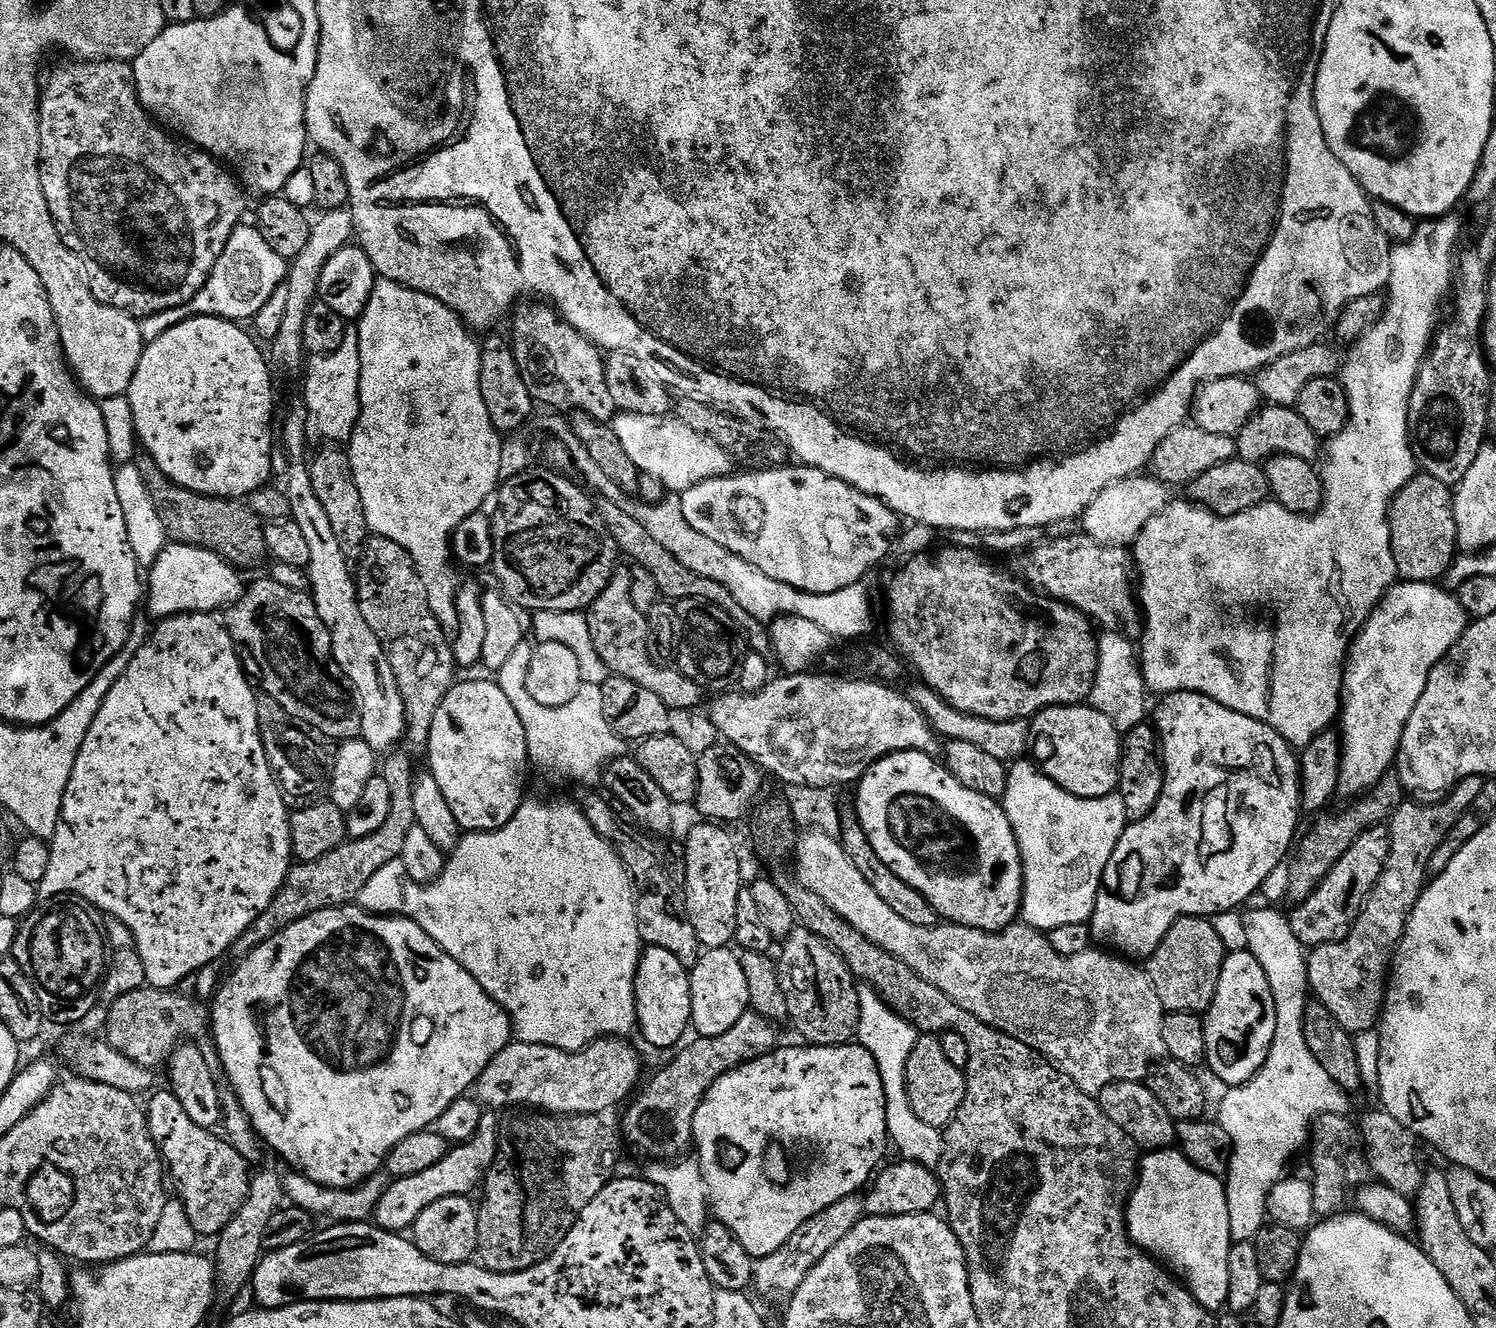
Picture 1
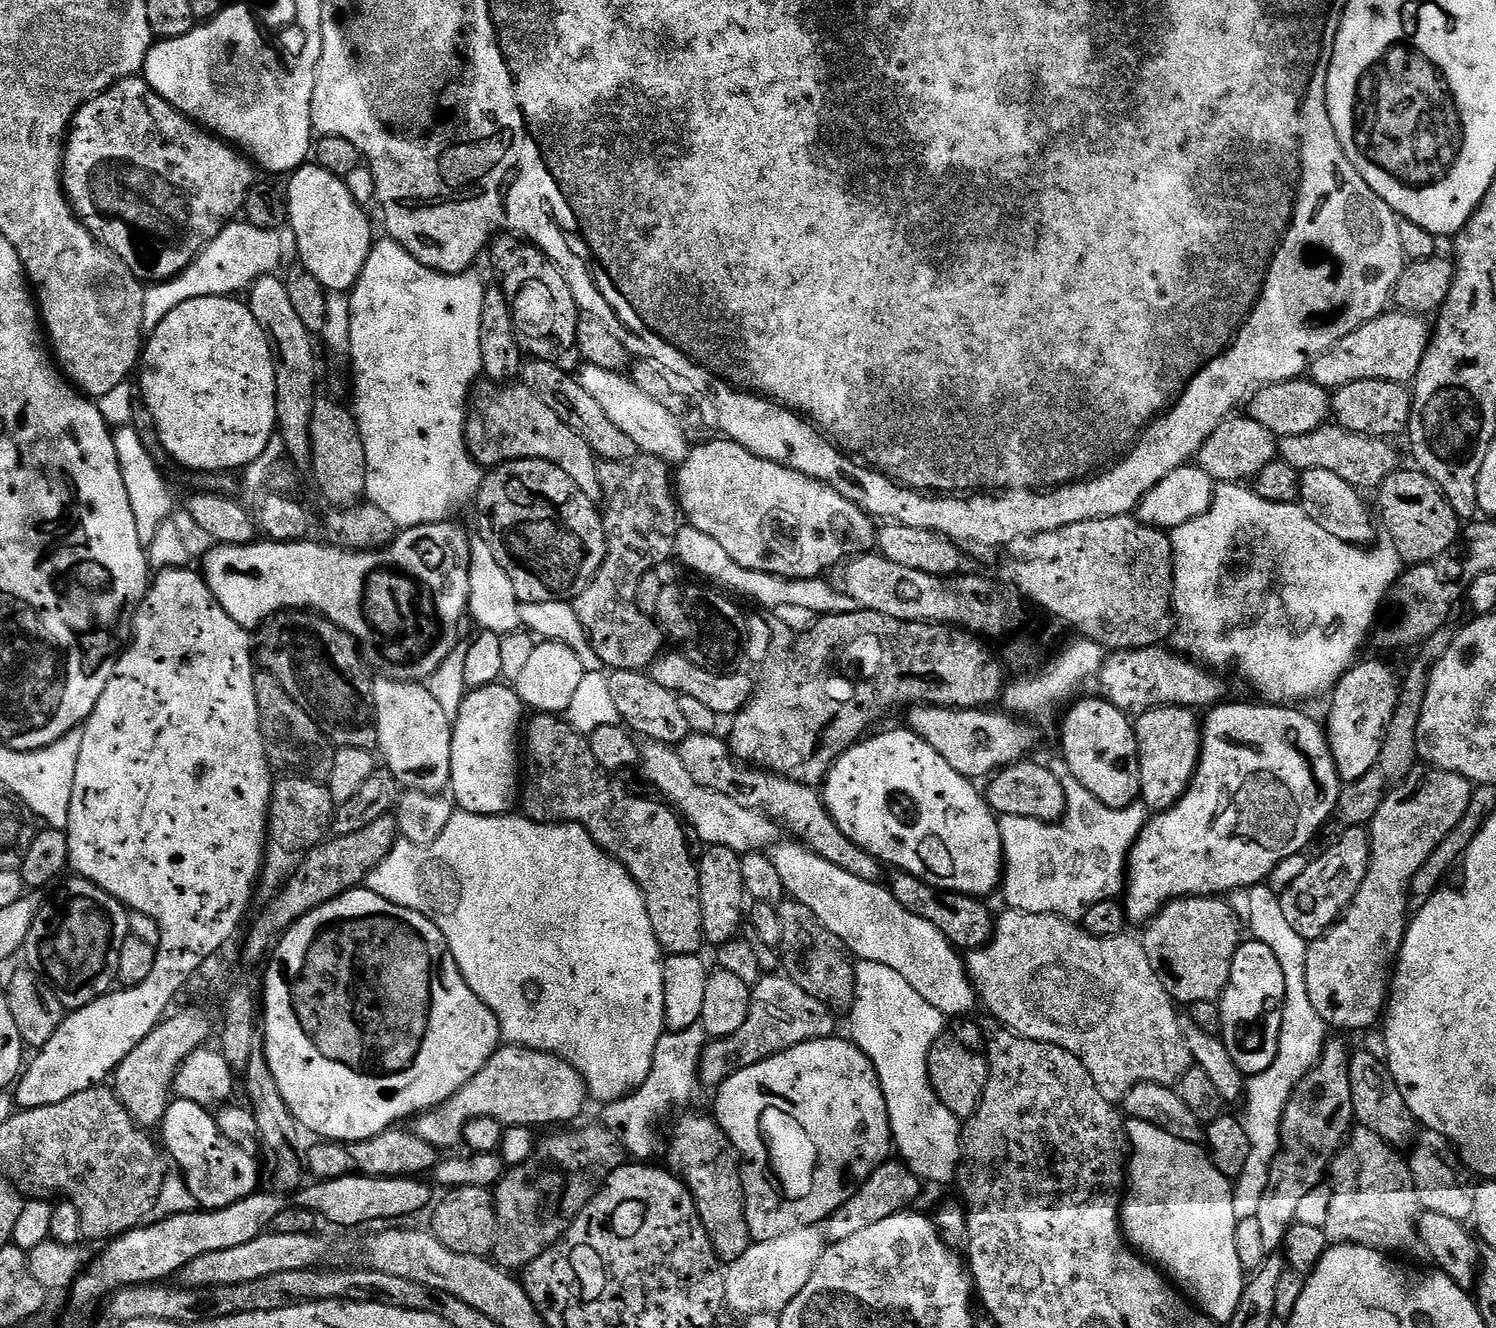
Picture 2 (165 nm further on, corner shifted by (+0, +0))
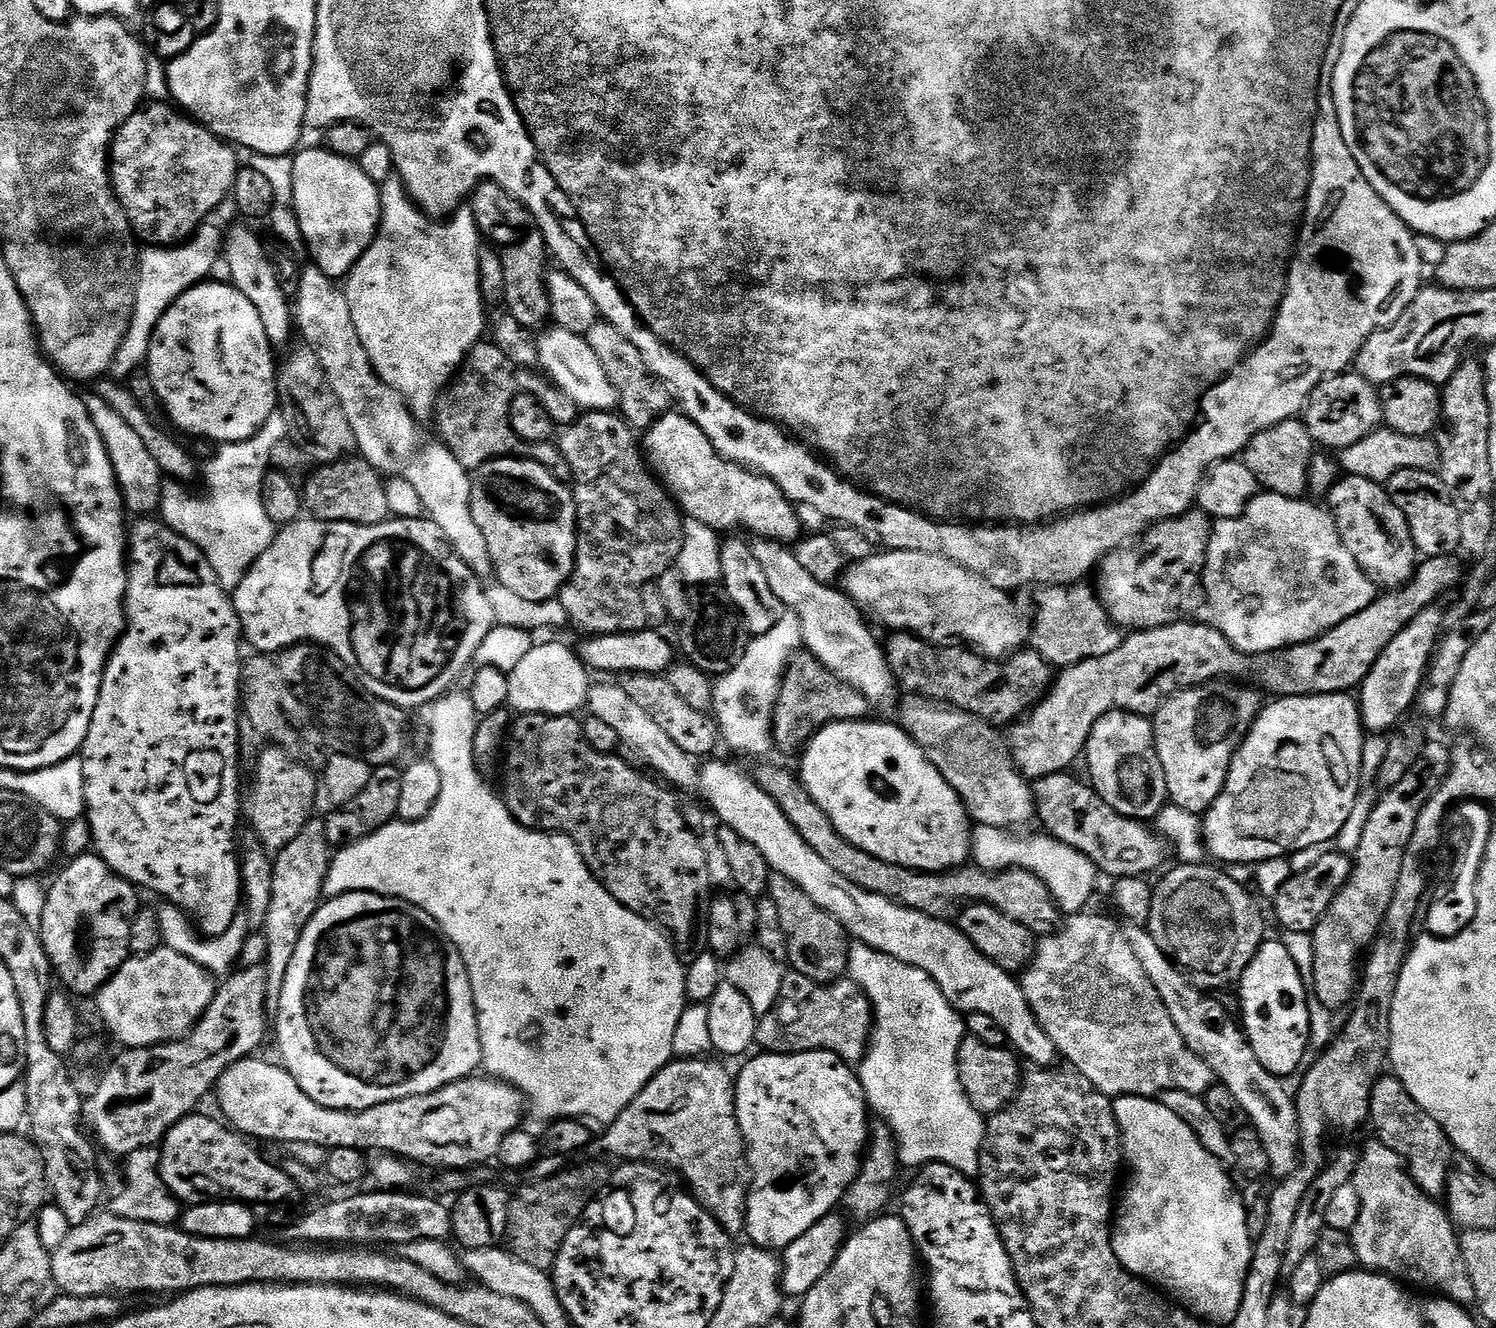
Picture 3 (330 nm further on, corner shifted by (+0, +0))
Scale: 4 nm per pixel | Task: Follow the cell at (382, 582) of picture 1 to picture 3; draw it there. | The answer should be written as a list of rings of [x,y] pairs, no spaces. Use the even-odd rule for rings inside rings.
[[[349,457],[338,463],[321,465],[315,469],[305,479],[302,488],[302,502],[307,513],[315,520],[378,525],[389,519],[391,515],[386,485],[379,469],[370,466],[363,458]]]

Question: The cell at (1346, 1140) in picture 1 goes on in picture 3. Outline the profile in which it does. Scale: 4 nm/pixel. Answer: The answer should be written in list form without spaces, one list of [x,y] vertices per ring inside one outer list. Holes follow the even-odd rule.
[[[1375,1138],[1369,1140],[1365,1148],[1359,1149],[1360,1161],[1356,1163],[1354,1177],[1358,1196],[1362,1198],[1362,1214],[1358,1214],[1358,1222],[1352,1228],[1350,1235],[1359,1267],[1369,1272],[1393,1277],[1408,1286],[1421,1284],[1424,1288],[1433,1288],[1436,1291],[1433,1293],[1461,1306],[1475,1305],[1476,1291],[1474,1282],[1470,1282],[1470,1270],[1466,1266],[1466,1258],[1462,1258],[1458,1228],[1453,1224],[1445,1205],[1437,1202],[1416,1185],[1414,1178],[1408,1173],[1404,1159],[1394,1154],[1390,1146]]]

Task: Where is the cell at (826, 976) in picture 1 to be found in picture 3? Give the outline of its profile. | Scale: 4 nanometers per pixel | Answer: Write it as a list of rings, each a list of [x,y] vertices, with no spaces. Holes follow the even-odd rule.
[[[773,875],[768,882],[767,895],[778,906],[778,918],[782,918],[782,930],[788,939],[787,963],[791,971],[802,974],[819,984],[833,983],[847,973],[848,970],[848,949],[850,947],[849,937],[844,928],[832,917],[822,910],[790,878]]]

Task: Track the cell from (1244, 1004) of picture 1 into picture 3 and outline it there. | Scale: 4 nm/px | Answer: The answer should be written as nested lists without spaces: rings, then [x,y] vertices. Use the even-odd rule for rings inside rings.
[[[1265,939],[1256,951],[1256,957],[1244,971],[1238,991],[1244,1037],[1250,1042],[1254,1054],[1258,1054],[1258,1062],[1262,1062],[1262,1066],[1266,1066],[1270,1074],[1281,1078],[1289,1078],[1296,1071],[1299,1073],[1305,1063],[1304,1055],[1310,1049],[1312,1011],[1308,1009],[1309,985],[1298,966],[1294,966],[1290,950],[1286,950],[1286,946],[1279,939]]]

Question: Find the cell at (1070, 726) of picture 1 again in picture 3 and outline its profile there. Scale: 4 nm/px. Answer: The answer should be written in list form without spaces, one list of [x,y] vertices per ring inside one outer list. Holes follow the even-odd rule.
[[[1108,712],[1094,722],[1094,730],[1090,730],[1088,739],[1087,779],[1106,806],[1114,806],[1118,814],[1131,820],[1151,821],[1151,816],[1159,817],[1164,804],[1169,803],[1166,776],[1162,774],[1162,762],[1158,762],[1152,725],[1153,721],[1146,716],[1136,716],[1132,712]]]

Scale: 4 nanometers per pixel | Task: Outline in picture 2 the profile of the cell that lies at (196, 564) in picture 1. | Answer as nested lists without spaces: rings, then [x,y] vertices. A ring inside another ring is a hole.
[[[441,522],[405,528],[397,531],[385,548],[370,552],[349,550],[328,542],[315,544],[312,538],[281,544],[264,538],[250,544],[216,546],[202,557],[202,575],[222,610],[238,626],[256,630],[278,612],[307,610],[347,632],[356,641],[363,663],[373,673],[376,671],[385,680],[418,684],[431,680],[442,662],[450,658],[461,639],[460,619],[468,612],[470,556],[450,525]]]

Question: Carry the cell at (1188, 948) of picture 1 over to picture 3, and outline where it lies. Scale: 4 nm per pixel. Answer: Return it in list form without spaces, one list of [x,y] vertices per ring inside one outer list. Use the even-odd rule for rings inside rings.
[[[1180,864],[1177,868],[1169,867],[1163,873],[1165,876],[1161,878],[1160,885],[1155,885],[1152,894],[1150,918],[1146,927],[1154,942],[1162,946],[1165,954],[1176,963],[1177,968],[1188,977],[1194,987],[1216,990],[1212,988],[1239,985],[1244,971],[1248,969],[1250,962],[1256,957],[1256,951],[1264,943],[1266,933],[1264,916],[1256,905],[1257,897],[1251,891],[1248,893],[1234,877],[1227,876],[1223,867],[1208,864]]]

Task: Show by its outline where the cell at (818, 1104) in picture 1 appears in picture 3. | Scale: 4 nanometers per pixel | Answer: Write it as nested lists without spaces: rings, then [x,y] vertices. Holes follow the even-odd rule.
[[[769,1052],[767,1054],[753,1055],[748,1065],[741,1070],[740,1076],[735,1077],[736,1086],[736,1121],[740,1127],[740,1136],[744,1140],[744,1150],[748,1158],[748,1171],[750,1173],[750,1187],[748,1189],[748,1223],[746,1225],[746,1236],[751,1243],[758,1248],[769,1250],[783,1250],[802,1238],[814,1222],[829,1215],[832,1208],[841,1203],[844,1193],[851,1186],[853,1178],[856,1177],[862,1163],[862,1153],[865,1151],[866,1143],[870,1134],[870,1109],[867,1100],[864,1099],[864,1087],[860,1084],[859,1075],[854,1071],[853,1065],[838,1058],[833,1052],[795,1052],[794,1054],[778,1054]]]

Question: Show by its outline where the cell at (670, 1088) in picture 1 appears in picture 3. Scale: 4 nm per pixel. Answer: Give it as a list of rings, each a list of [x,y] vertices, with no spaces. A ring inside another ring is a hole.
[[[785,971],[780,1000],[756,1022],[756,1044],[764,1047],[765,1053],[833,1052],[856,1066],[868,1053],[871,1039],[872,1004],[851,978],[819,984],[797,972]]]

